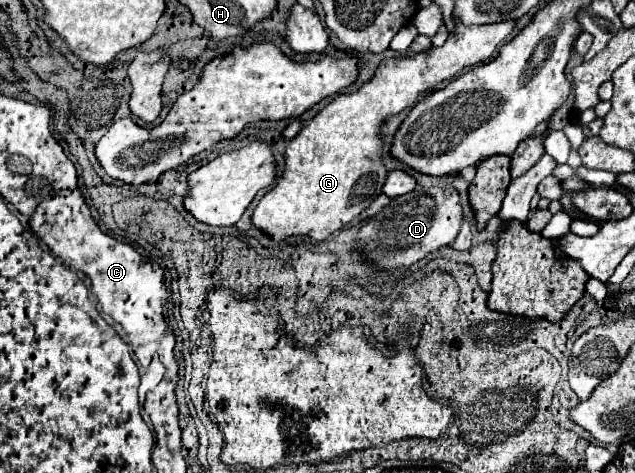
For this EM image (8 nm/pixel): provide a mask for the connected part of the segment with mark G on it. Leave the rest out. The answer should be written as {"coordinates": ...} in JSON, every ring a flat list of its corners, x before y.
{"coordinates":[[515,21,471,27,455,25,445,45,431,47,411,59,389,59,359,91,335,97,287,143,285,171,273,189,257,203,251,225,269,235,275,243,295,235,325,241,341,231,341,227,365,211,383,189,387,169,381,163,381,123,405,107,415,105,417,95,423,91,455,77,465,67,487,61,509,37,513,27]]}

